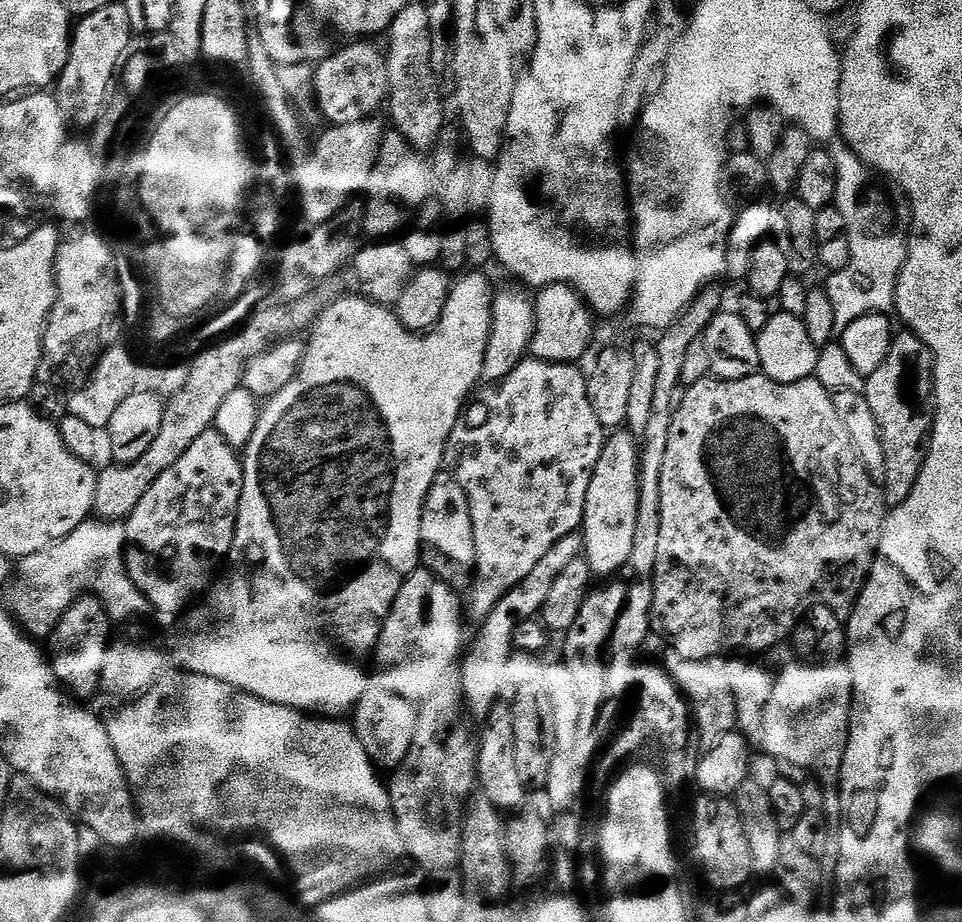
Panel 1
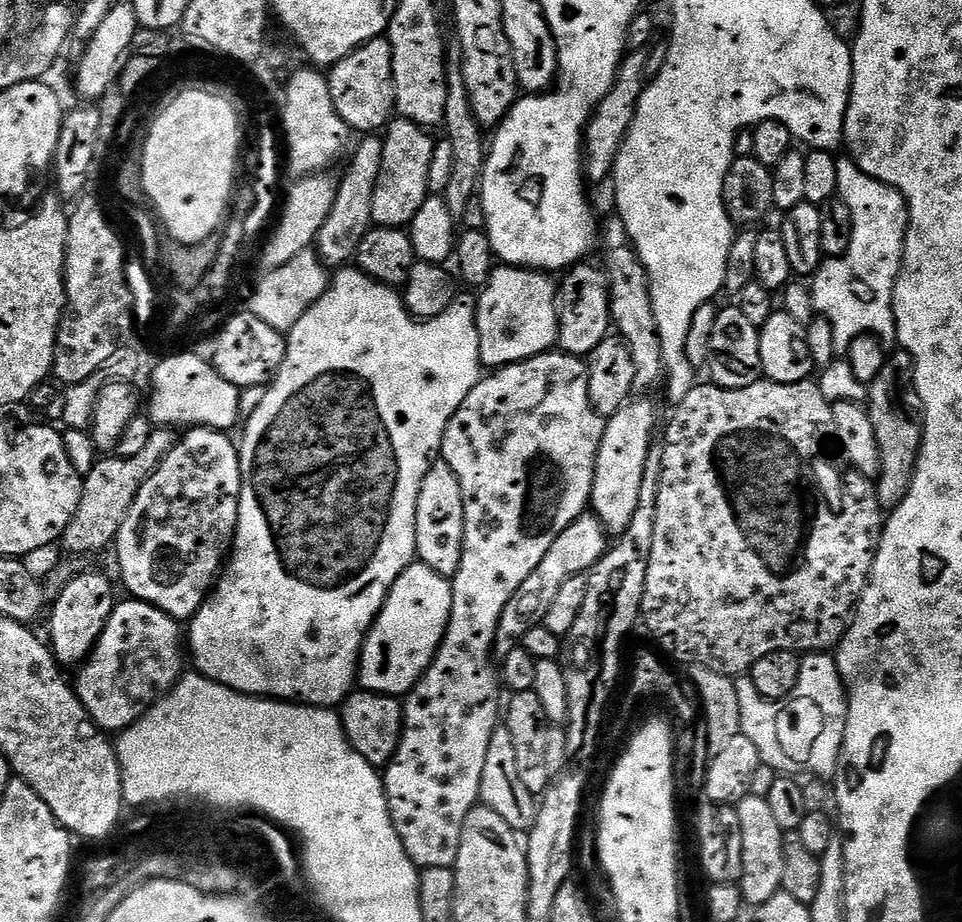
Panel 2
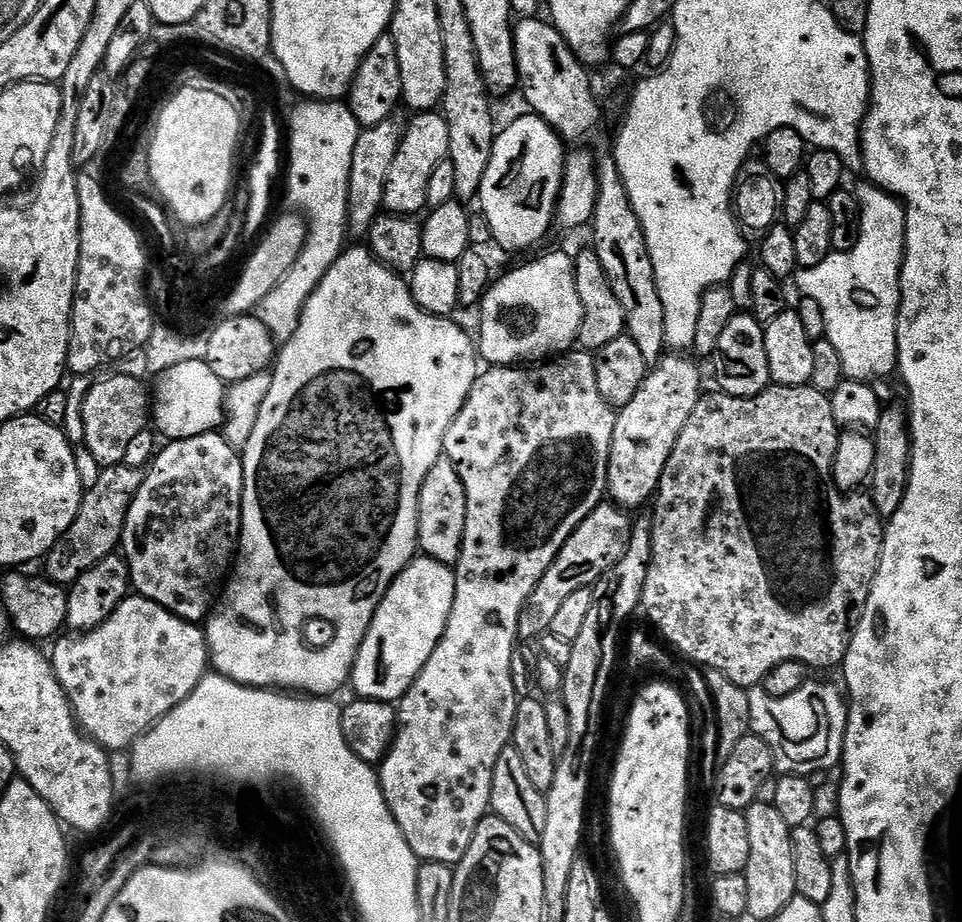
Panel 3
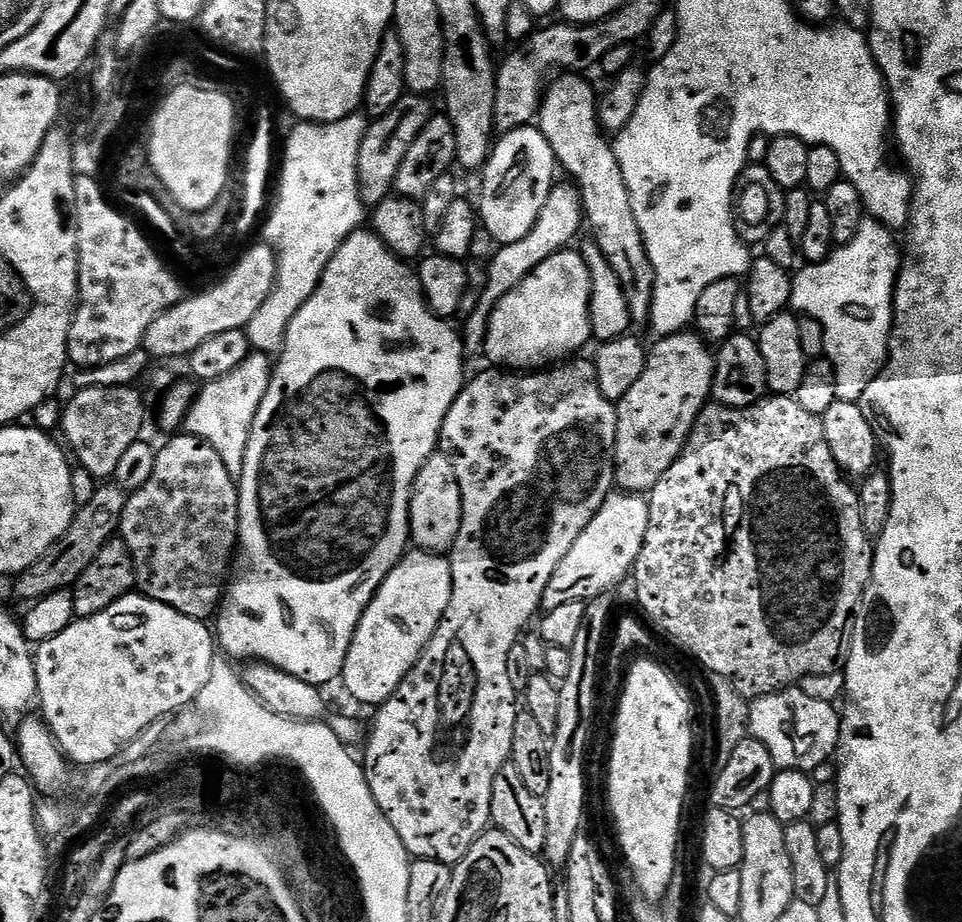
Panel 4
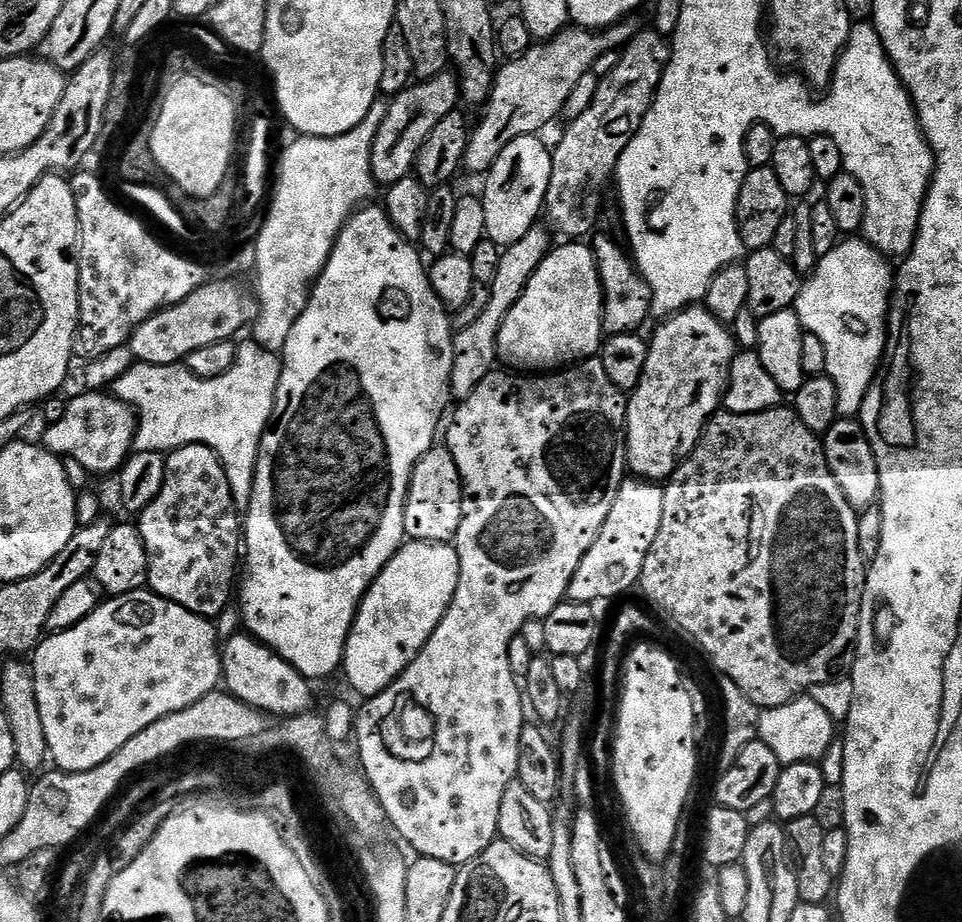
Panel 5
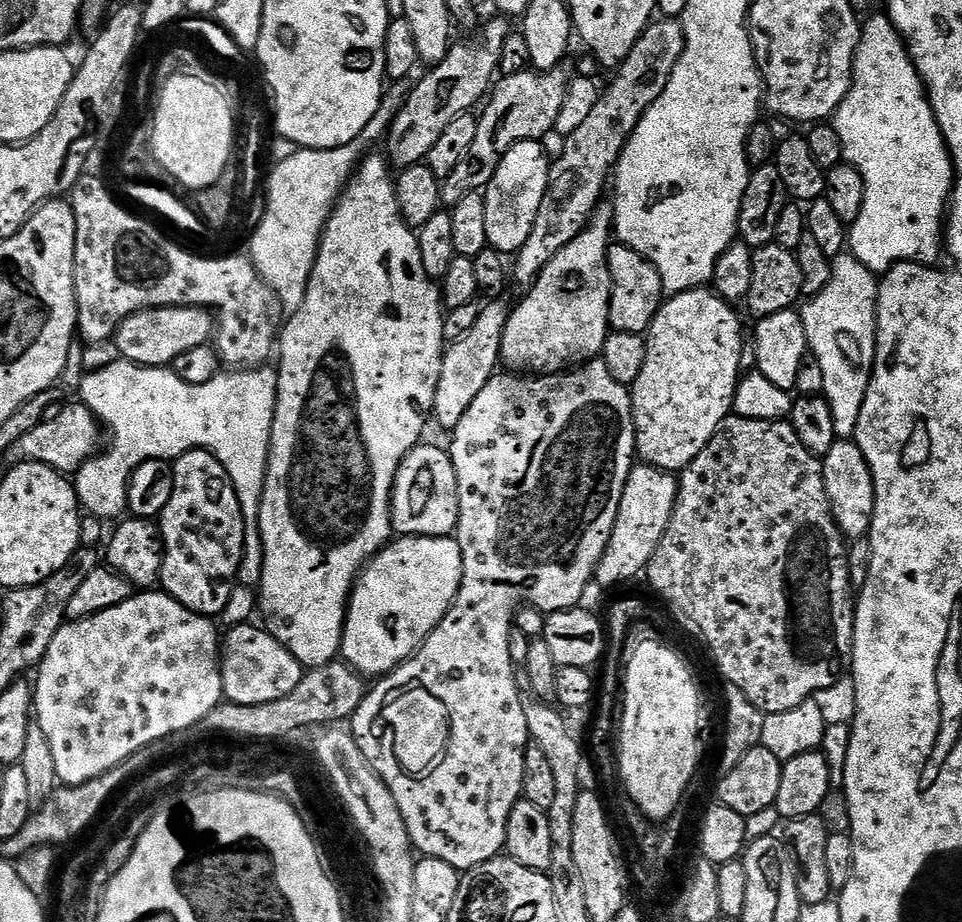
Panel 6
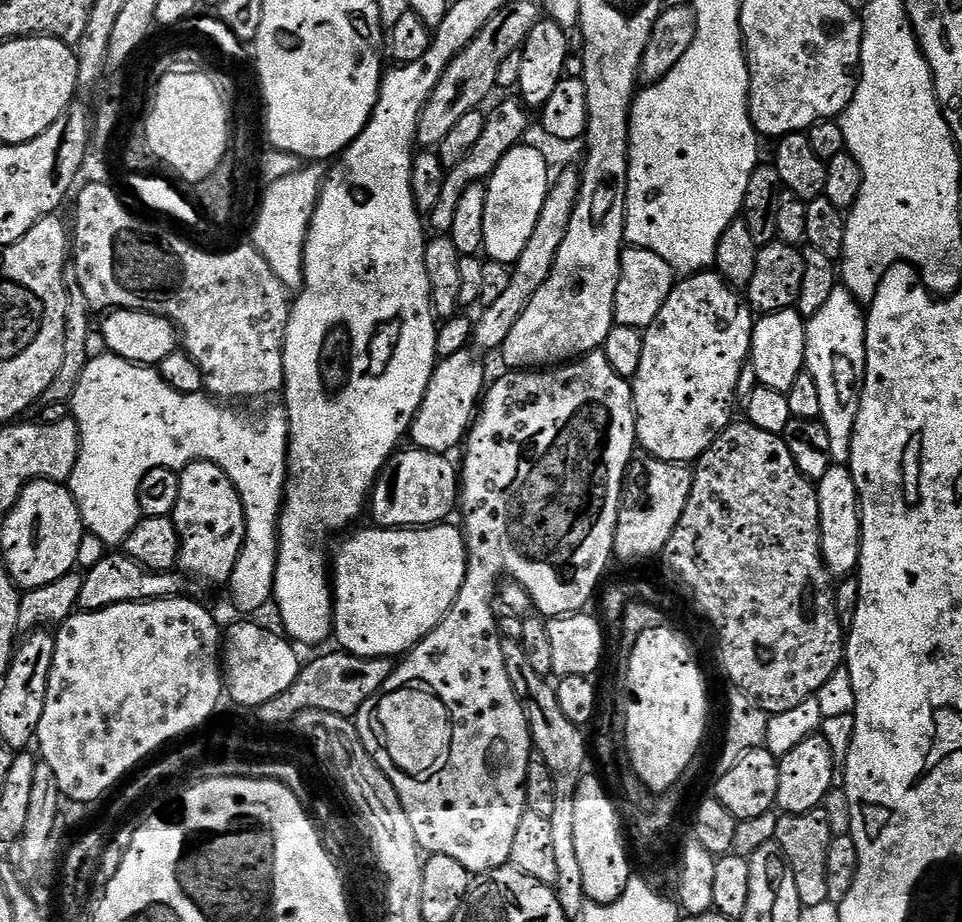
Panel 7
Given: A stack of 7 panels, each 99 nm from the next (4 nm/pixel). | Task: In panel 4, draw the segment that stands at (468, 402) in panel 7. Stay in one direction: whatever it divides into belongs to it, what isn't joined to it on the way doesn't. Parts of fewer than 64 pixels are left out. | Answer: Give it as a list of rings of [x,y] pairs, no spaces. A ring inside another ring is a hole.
[[[572,182],[560,183],[553,183],[550,198],[546,198],[546,206],[542,206],[538,222],[534,222],[530,234],[526,234],[526,238],[518,238],[518,242],[503,245],[494,254],[494,258],[487,261],[485,288],[479,292],[477,308],[462,324],[462,339],[469,353],[479,353],[483,349],[484,339],[488,337],[488,323],[498,302],[502,302],[502,298],[506,298],[506,294],[510,294],[510,290],[514,290],[514,286],[524,281],[539,264],[546,262],[546,258],[550,258],[555,252],[565,251],[571,245],[568,243],[579,234],[580,227],[585,227],[584,204],[580,201],[579,187]]]

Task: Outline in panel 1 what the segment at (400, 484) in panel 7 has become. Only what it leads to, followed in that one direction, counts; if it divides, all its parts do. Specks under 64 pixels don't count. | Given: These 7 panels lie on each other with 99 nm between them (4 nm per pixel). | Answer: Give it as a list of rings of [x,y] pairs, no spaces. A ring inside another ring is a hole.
[[[455,475],[437,476],[426,494],[422,510],[420,551],[427,571],[433,572],[449,588],[464,590],[471,585],[476,571],[476,547],[470,522],[470,502],[466,490],[462,490]]]

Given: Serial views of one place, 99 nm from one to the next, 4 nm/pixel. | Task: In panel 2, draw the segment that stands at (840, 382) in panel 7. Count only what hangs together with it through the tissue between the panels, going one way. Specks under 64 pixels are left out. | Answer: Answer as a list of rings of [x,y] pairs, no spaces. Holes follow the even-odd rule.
[[[851,158],[837,159],[838,198],[850,206],[854,217],[854,238],[850,250],[844,256],[825,259],[816,275],[811,277],[812,306],[819,315],[825,316],[834,330],[834,346],[837,353],[849,351],[856,338],[869,334],[876,336],[884,346],[895,345],[896,319],[892,309],[892,295],[896,289],[896,279],[900,277],[900,263],[904,260],[904,235],[908,232],[908,204],[904,195],[878,178],[870,178]]]

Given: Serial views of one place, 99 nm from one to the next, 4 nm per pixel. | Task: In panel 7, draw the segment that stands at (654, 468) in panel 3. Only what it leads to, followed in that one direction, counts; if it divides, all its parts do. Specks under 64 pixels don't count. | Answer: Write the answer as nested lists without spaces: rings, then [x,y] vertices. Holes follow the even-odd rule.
[[[715,270],[688,274],[681,280],[684,280],[681,284],[680,281],[673,283],[666,306],[658,310],[658,318],[654,318],[649,328],[643,329],[642,363],[638,365],[638,374],[630,380],[639,447],[645,448],[653,461],[665,465],[691,465],[728,427],[733,419],[732,404],[737,403],[738,378],[742,366],[749,363],[752,351],[754,313],[747,299]]]

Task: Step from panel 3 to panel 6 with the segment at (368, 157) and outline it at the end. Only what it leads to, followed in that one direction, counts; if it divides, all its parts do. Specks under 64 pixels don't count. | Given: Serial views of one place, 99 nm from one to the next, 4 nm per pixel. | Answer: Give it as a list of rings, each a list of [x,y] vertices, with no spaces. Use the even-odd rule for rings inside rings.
[[[495,19],[485,26],[481,40],[472,40],[469,44],[453,43],[444,61],[429,67],[425,71],[428,73],[413,83],[412,92],[388,128],[386,159],[393,169],[425,163],[446,126],[450,126],[458,114],[472,112],[475,104],[479,105],[489,95],[494,84],[492,75],[497,75],[500,66],[502,42],[506,42],[510,31],[507,19]]]

